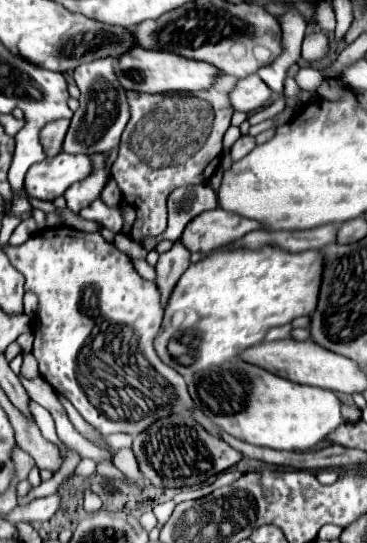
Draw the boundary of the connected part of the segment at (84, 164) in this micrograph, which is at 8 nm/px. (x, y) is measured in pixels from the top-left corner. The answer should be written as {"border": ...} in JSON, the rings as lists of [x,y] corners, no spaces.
{"border":[[[59,153],[57,157],[45,157],[41,163],[35,163],[27,175],[25,175],[25,193],[27,197],[41,199],[41,201],[53,201],[55,197],[61,197],[73,183],[79,179],[85,179],[91,173],[91,163],[87,155],[69,155]]]}

